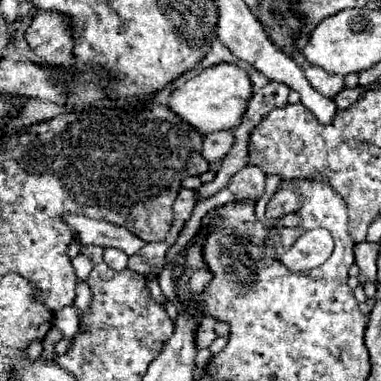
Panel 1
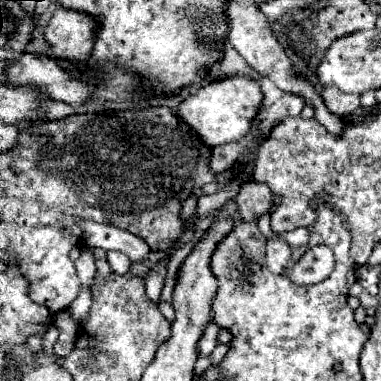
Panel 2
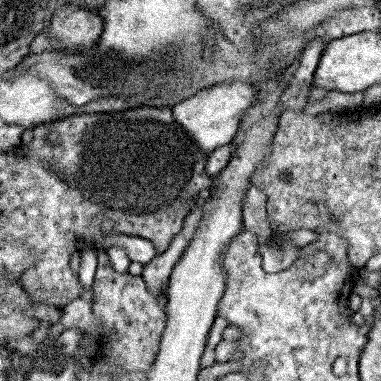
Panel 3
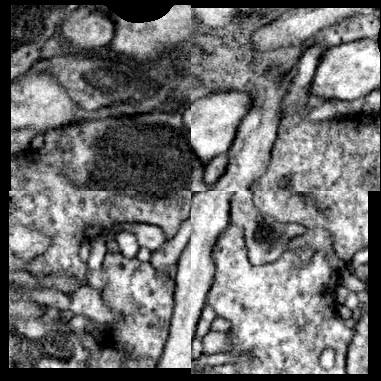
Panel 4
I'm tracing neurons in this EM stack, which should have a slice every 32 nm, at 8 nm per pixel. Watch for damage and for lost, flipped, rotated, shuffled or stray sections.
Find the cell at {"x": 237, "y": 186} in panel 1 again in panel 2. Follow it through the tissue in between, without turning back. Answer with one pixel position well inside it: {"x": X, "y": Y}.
{"x": 253, "y": 198}

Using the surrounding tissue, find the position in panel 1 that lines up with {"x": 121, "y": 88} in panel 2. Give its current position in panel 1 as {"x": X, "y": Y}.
{"x": 107, "y": 84}

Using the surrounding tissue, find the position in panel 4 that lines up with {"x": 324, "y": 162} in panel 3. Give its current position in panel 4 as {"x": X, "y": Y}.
{"x": 323, "y": 169}

